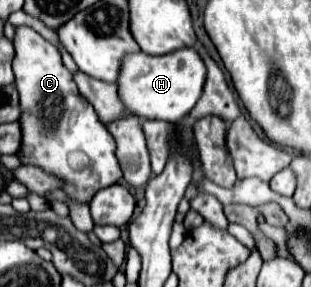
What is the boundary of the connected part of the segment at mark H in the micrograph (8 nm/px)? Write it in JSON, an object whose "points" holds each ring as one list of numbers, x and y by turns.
{"points":[[183,48,163,56,149,56,143,52,127,54,123,58,121,76,117,84,119,84,121,102,131,114,137,114,141,120,157,118,177,124,199,102,203,94,205,78,207,78,207,68,201,54,195,48]]}

